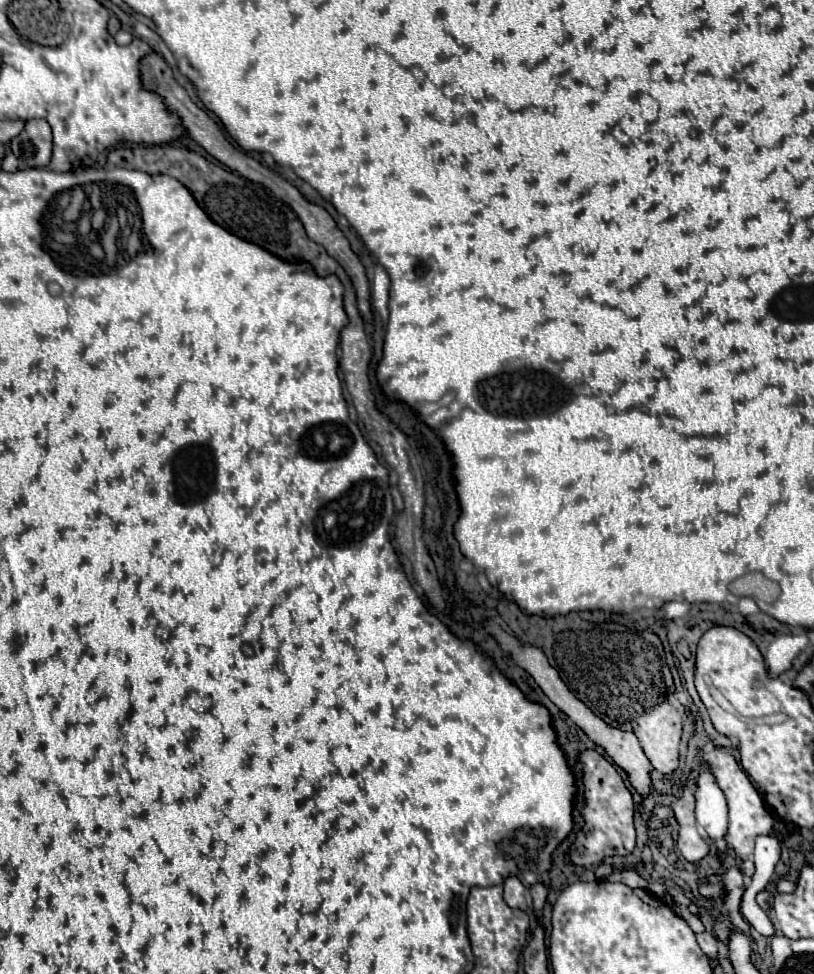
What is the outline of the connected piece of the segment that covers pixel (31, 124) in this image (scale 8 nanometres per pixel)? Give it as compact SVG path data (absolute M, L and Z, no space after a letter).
M27 120L21 134L11 140L11 152L29 168L45 168L53 152L51 126L47 120Z

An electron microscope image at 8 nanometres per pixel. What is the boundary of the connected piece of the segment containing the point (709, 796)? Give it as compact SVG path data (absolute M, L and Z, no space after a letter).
M699 774L699 790L695 798L699 826L709 838L721 840L723 834L727 834L727 802L719 786L715 786L715 778L711 778L711 774Z

